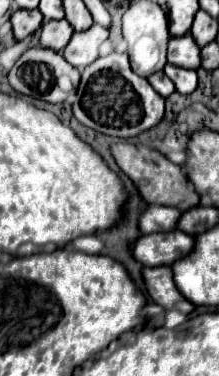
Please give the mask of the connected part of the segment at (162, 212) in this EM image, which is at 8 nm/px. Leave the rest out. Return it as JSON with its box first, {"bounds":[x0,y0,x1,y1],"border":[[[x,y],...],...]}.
{"bounds":[139,206,183,234],"border":[[[149,206],[141,220],[139,220],[139,228],[143,234],[151,234],[151,232],[171,232],[177,230],[177,222],[183,216],[181,210],[171,208],[171,206]]]}

